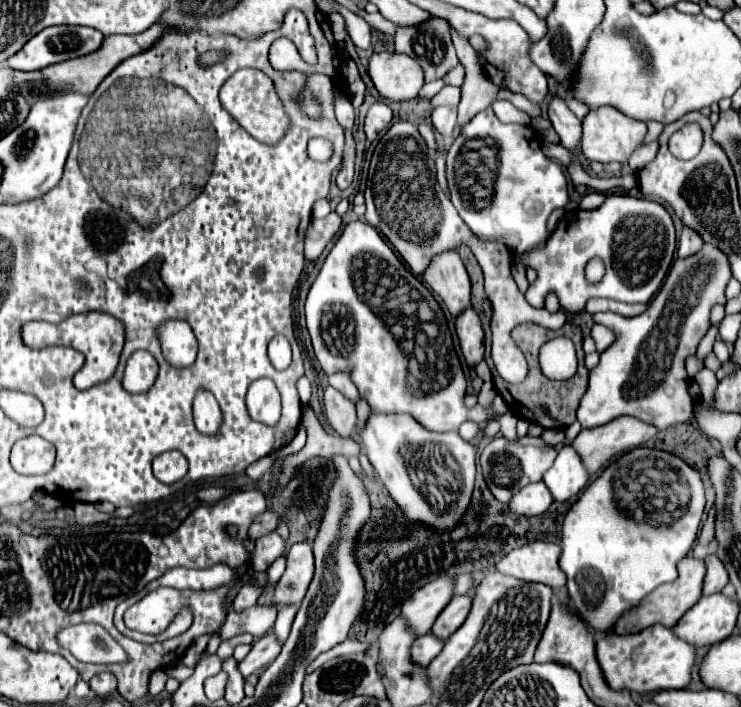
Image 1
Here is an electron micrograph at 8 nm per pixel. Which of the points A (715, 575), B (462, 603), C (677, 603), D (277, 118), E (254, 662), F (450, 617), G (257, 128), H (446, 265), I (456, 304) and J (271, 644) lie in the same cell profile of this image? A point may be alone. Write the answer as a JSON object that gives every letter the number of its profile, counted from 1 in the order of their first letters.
{"A":1,"B":2,"C":3,"D":4,"E":5,"F":2,"G":4,"H":6,"I":6,"J":5}

